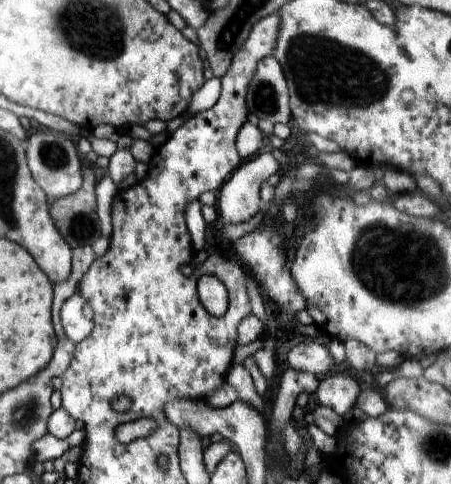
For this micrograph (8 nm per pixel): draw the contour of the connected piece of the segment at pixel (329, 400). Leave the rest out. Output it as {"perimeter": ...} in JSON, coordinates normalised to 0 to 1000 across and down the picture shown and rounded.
{"perimeter":[[[729,775],[707,787],[698,820],[721,841],[734,841],[747,857],[765,866],[785,843],[798,814],[796,793],[774,777]]]}

